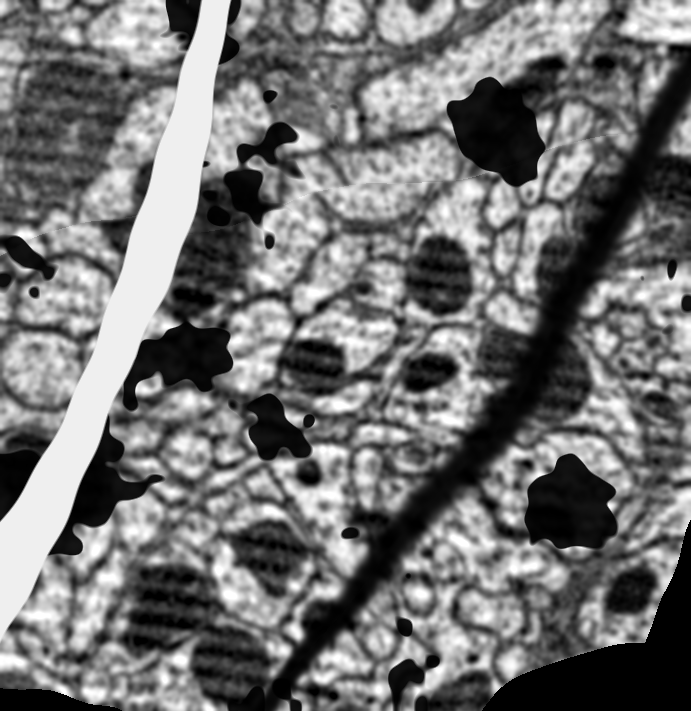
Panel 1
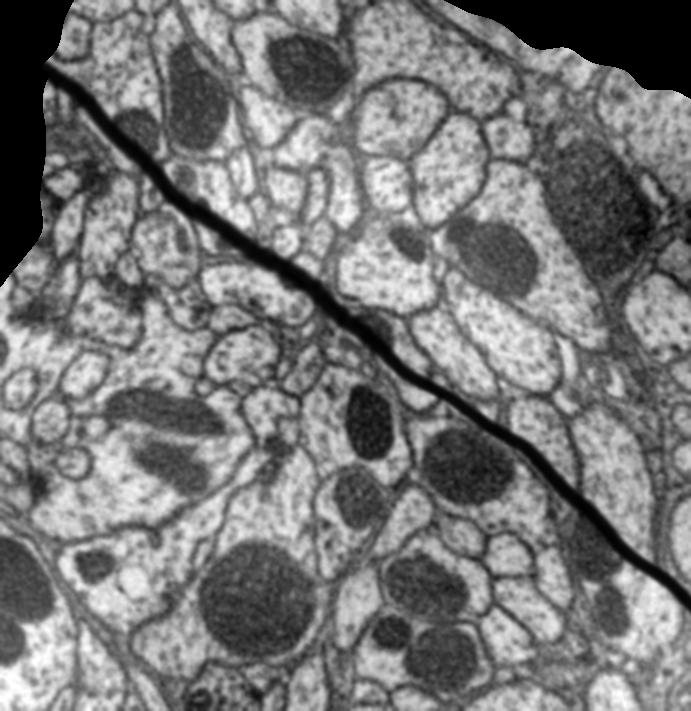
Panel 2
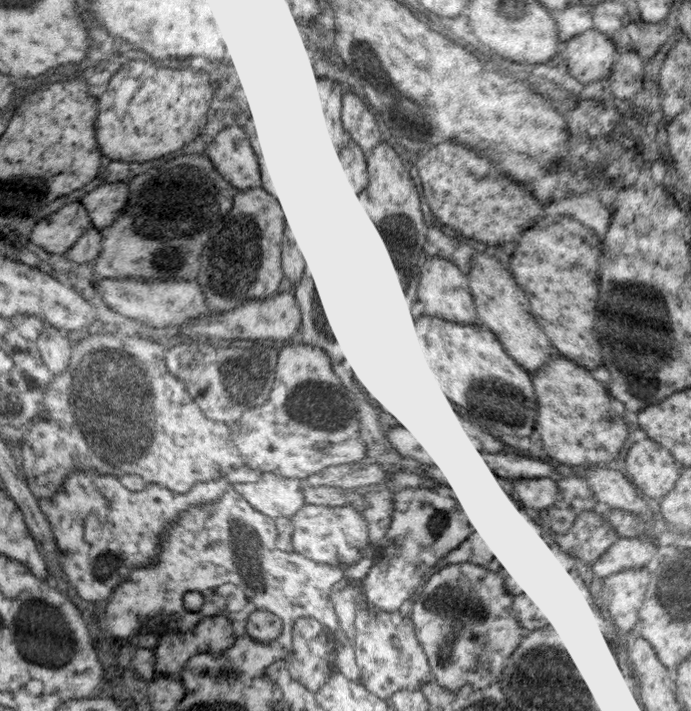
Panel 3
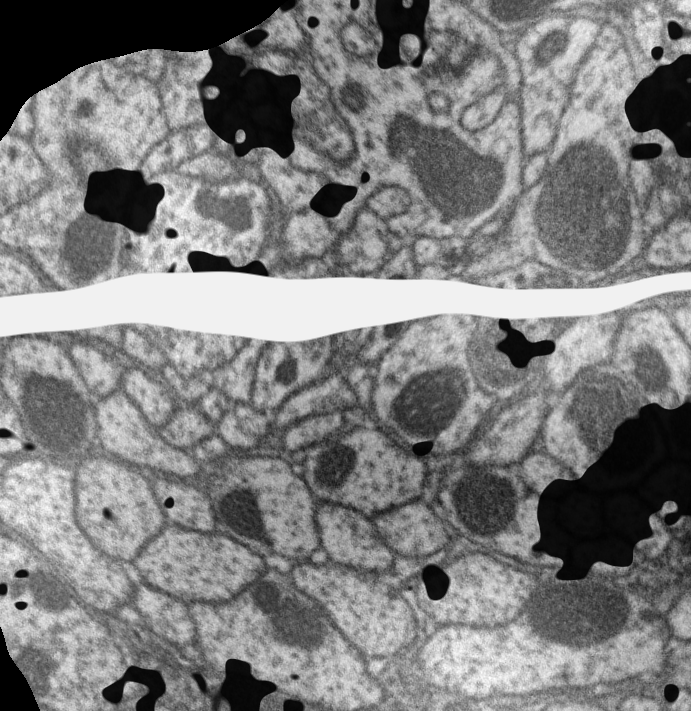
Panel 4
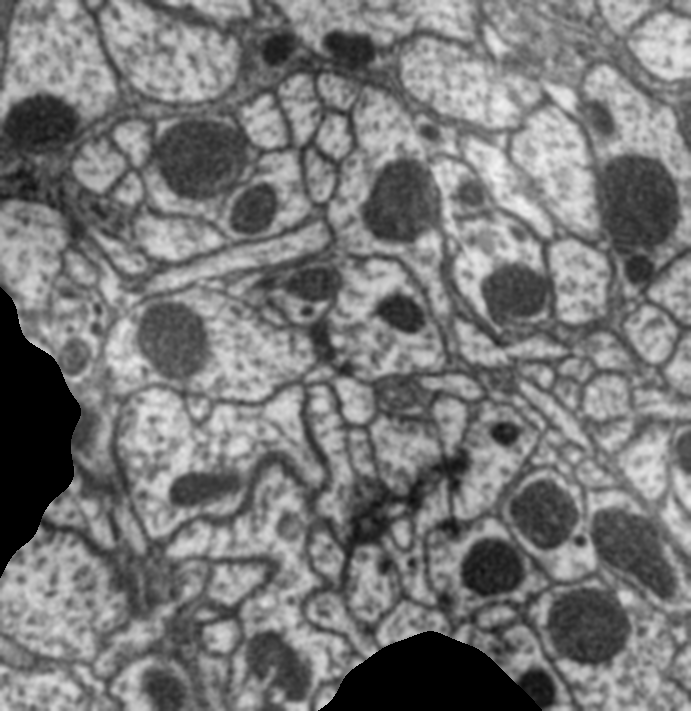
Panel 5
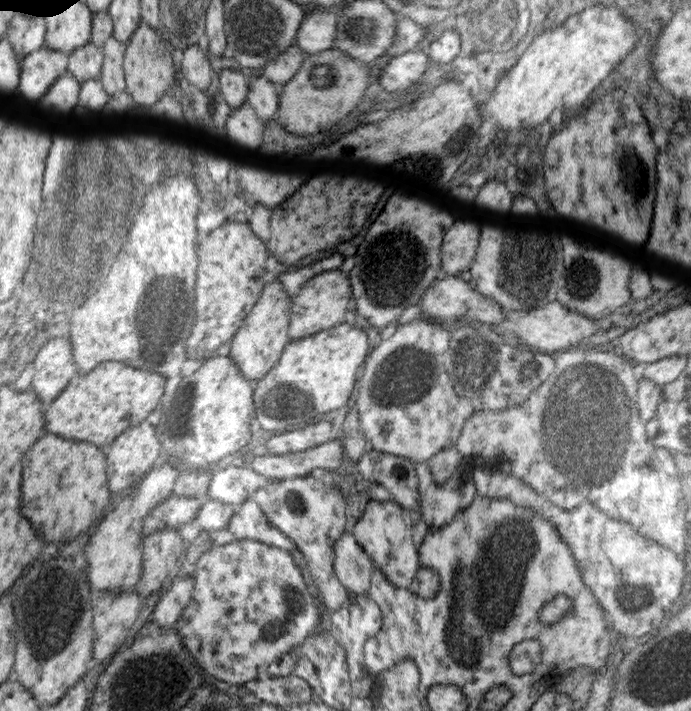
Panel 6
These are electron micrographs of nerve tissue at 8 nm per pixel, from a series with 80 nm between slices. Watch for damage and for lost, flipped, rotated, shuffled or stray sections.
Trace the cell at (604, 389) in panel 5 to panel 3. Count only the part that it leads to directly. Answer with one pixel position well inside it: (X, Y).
(596, 539)

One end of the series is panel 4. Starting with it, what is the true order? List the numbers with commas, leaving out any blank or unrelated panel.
4, 6, 2, 3, 1, 5

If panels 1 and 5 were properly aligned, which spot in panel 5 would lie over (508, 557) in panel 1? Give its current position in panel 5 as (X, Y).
(226, 523)

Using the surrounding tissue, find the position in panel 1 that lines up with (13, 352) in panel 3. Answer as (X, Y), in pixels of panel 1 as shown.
(646, 358)

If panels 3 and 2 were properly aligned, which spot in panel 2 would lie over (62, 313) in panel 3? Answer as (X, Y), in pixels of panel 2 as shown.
(304, 684)

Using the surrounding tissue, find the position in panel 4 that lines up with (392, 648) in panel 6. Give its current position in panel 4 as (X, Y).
(325, 155)

